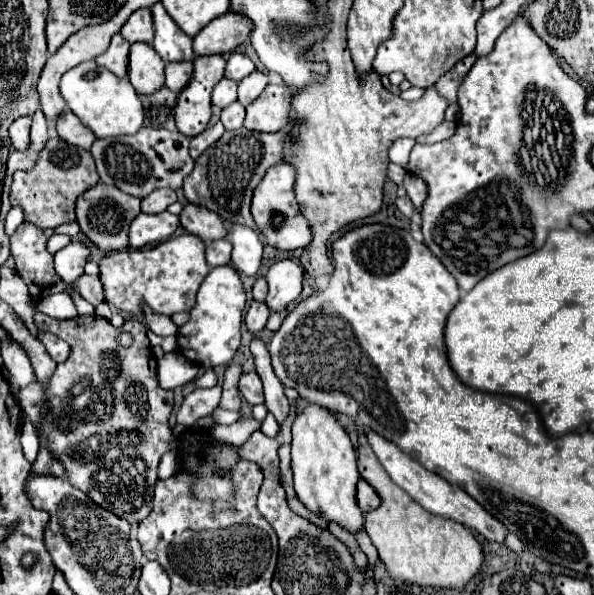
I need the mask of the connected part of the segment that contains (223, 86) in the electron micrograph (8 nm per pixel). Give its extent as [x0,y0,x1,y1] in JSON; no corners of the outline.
[213,79,237,109]

